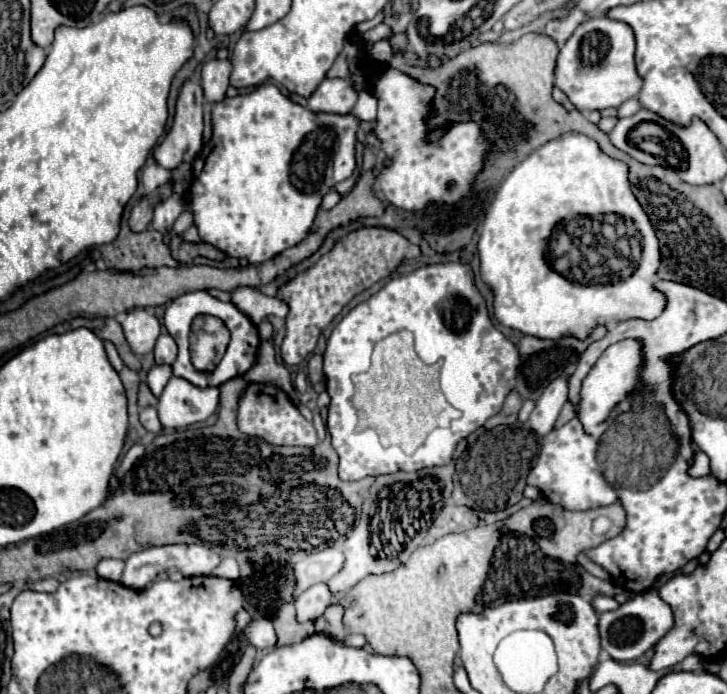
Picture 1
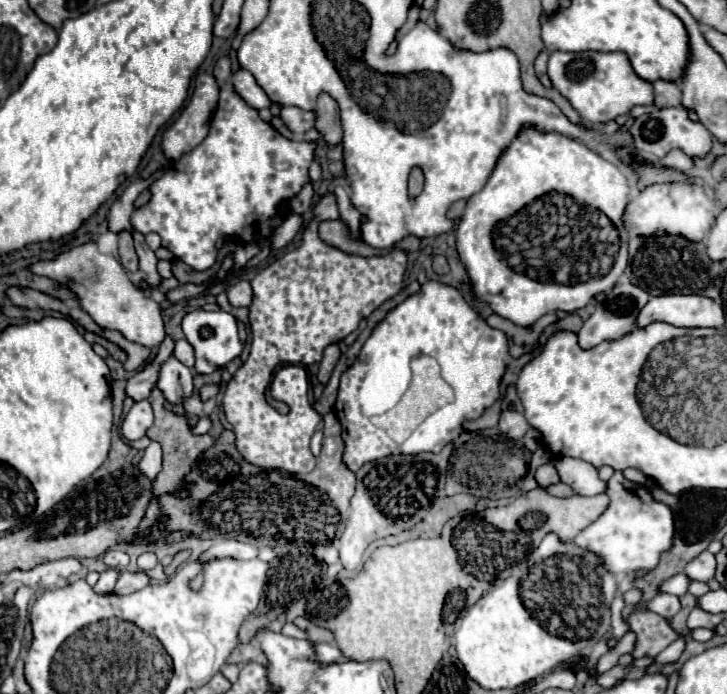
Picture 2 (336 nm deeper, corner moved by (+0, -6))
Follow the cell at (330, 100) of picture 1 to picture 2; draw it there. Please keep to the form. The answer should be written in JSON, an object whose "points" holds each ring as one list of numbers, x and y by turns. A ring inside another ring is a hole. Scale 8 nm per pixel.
{"points":[[281,108,281,120,293,134,303,134,313,128,315,112,303,112,301,108]]}

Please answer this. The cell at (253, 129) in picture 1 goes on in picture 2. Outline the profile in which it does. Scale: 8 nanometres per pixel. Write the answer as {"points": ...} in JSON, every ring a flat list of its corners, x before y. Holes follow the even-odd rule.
{"points":[[227,82,221,86,219,106,207,138,165,168,165,172,149,186,149,212,133,212,131,224,141,234,157,232,161,236,161,246,189,268,207,270,215,264,215,244,221,236,237,236,243,242,265,242,269,238,273,228,283,220,283,204,299,194,303,184,309,182,307,168,313,162,313,152,315,146,311,142,287,140,271,124,263,122,257,110,235,92,231,82]]}

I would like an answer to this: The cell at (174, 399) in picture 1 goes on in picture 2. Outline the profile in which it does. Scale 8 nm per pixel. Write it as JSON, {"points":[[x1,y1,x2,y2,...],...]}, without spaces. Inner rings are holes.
{"points":[[169,356,169,360,161,364,157,386,161,388,165,398,173,404,183,402,185,398,189,398,195,392,191,370,183,366,175,356]]}

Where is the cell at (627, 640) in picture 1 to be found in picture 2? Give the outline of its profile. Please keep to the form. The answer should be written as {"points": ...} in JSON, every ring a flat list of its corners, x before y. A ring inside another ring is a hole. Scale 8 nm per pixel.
{"points":[[659,594,651,602,647,602,645,608,651,610,651,612,657,612,663,618,671,618,671,616,675,616,681,610,681,602,673,594]]}

